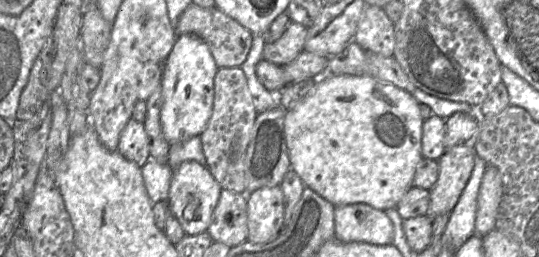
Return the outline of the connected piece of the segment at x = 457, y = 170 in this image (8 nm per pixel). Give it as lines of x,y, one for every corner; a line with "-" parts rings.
456,146
444,151
438,160
438,179
430,191
426,215
450,214
456,206
474,167
474,148

